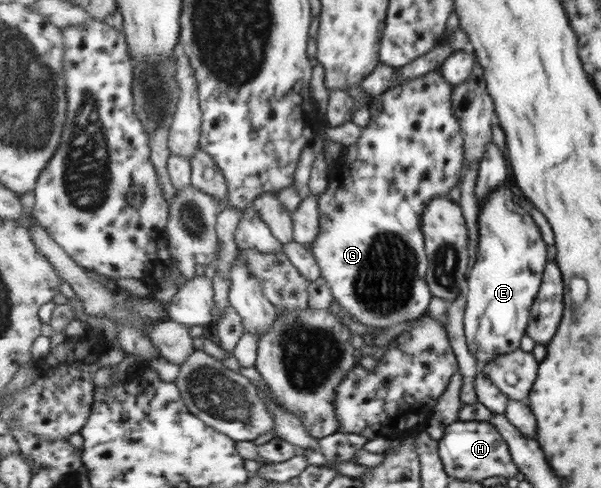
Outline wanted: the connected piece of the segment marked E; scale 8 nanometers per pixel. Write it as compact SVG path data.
M498 187L491 192L480 205L479 245L477 259L469 270L467 277L467 305L465 308L465 335L469 351L479 360L481 365L495 361L504 354L510 354L521 348L524 335L527 334L530 318L530 308L533 308L541 289L542 274L545 273L548 262L548 246L542 240L540 228L534 222L532 214L526 212L516 200L512 190Z

